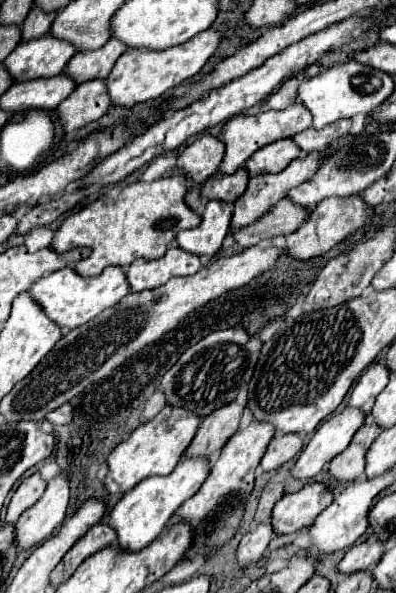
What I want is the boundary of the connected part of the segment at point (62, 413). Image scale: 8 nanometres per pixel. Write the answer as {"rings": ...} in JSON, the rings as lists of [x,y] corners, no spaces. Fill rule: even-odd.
{"rings":[[[63,404],[57,410],[51,410],[49,414],[45,414],[45,420],[49,420],[51,424],[69,424],[73,420],[71,406],[69,404]]]}

